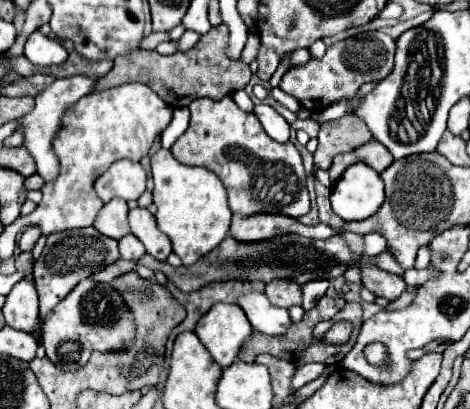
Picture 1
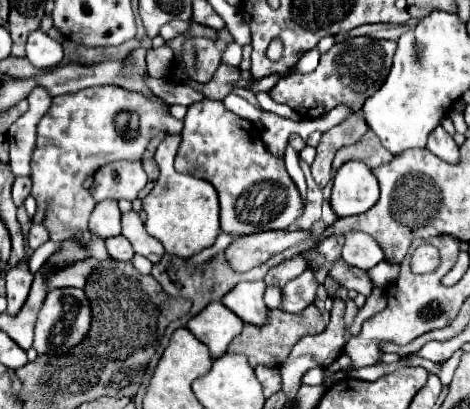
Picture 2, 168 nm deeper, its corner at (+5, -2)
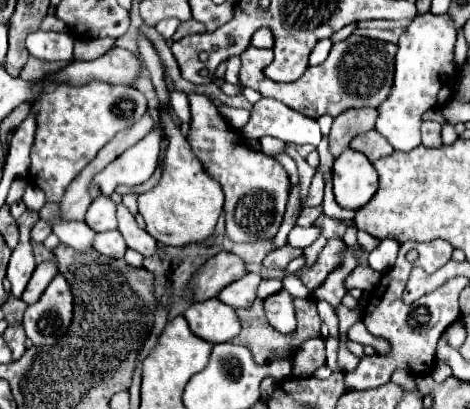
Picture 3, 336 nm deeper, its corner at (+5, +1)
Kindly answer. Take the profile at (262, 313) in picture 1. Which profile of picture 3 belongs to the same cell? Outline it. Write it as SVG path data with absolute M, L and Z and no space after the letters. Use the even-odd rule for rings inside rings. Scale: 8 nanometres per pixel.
M247 273L243 279L227 285L217 297L219 301L231 305L233 309L245 309L245 307L251 307L251 303L257 299L259 283L261 283L259 273Z

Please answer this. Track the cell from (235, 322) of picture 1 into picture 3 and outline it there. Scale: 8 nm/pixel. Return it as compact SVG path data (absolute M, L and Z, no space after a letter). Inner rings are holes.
M217 297L193 303L185 311L185 319L195 335L207 339L213 345L231 341L241 331L235 309L221 303Z

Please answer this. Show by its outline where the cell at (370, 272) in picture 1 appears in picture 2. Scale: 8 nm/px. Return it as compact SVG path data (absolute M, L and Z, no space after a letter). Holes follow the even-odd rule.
M337 258L337 260L331 264L329 276L331 276L333 280L337 280L341 286L345 286L347 290L357 290L357 292L363 294L363 296L369 296L371 290L373 290L373 284L371 284L367 272L361 270L361 268L349 266L343 258Z

